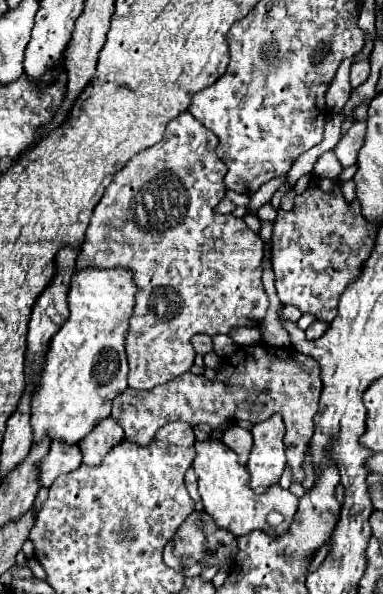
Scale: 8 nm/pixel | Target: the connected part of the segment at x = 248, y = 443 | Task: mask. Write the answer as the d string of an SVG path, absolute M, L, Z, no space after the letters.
M232 425L224 435L222 441L238 455L238 463L246 465L248 455L250 455L250 447L252 447L252 435L248 429L242 429L238 425Z

